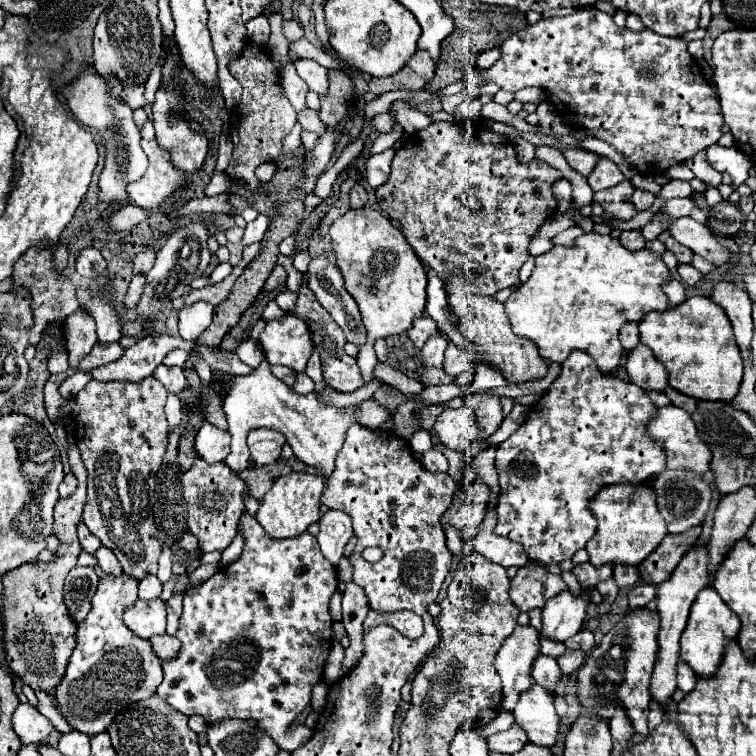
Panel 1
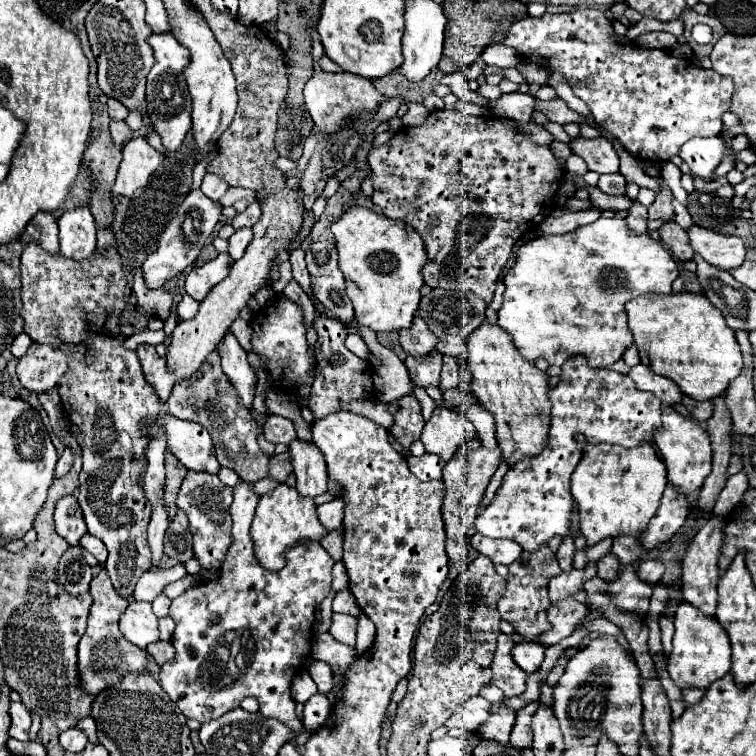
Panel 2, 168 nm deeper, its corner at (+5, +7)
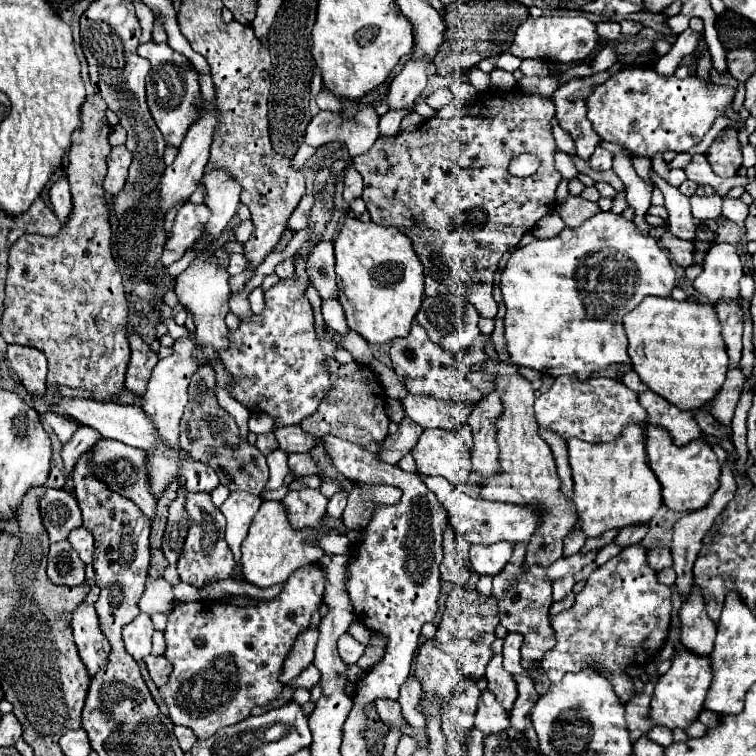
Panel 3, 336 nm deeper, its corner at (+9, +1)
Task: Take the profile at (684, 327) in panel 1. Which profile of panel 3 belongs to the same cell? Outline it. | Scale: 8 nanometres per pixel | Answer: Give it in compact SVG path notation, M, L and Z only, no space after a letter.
M648 297L640 303L632 313L624 317L624 331L628 337L628 355L630 361L640 375L642 383L648 385L654 393L668 399L676 407L684 411L692 411L710 403L720 391L726 373L728 373L728 353L726 343L720 335L718 317L708 303L690 303L690 301L674 301L672 297Z

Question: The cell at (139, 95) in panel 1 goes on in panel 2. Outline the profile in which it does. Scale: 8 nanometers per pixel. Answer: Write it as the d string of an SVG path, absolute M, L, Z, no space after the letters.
M108 99L108 113L112 119L126 119L128 117L128 109L116 99Z

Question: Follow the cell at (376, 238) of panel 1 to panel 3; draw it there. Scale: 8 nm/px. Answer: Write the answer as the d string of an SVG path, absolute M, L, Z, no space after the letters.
M346 219L334 239L336 275L342 281L340 303L348 327L360 333L368 343L386 343L404 337L420 309L424 297L422 263L412 241L396 227L382 227L374 221Z

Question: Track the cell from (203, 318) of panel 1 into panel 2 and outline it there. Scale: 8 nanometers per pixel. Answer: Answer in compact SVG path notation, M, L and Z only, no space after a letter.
M184 295L182 301L178 303L178 317L180 317L180 321L186 321L192 315L196 315L196 309L198 309L198 301L194 301L190 295Z

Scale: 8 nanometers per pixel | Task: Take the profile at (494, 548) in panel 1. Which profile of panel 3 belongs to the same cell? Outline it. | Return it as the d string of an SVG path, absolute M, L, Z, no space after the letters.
M512 543L470 545L470 567L480 575L498 575L514 551Z

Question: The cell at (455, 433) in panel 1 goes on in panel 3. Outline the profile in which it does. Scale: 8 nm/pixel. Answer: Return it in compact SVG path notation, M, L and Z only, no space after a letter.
M426 429L412 455L418 473L446 477L452 485L464 485L470 475L470 449L454 431Z

